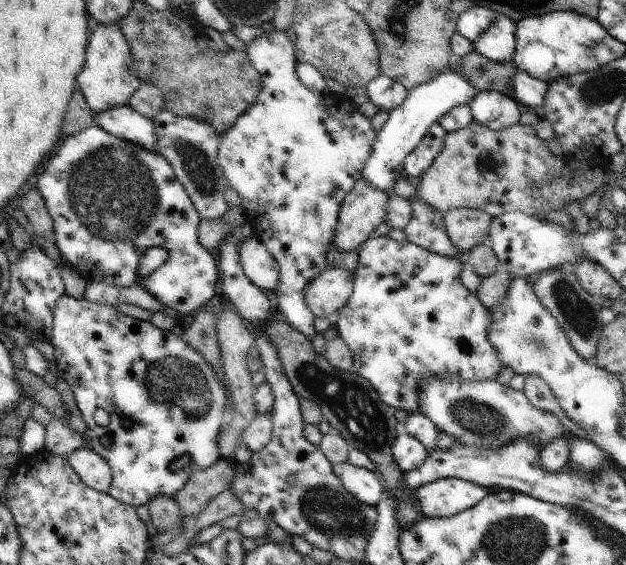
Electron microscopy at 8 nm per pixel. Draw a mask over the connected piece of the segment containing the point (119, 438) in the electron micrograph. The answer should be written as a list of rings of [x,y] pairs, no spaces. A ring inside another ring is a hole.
[[[66,293],[53,311],[51,331],[50,343],[55,349],[57,371],[70,385],[88,429],[83,434],[84,441],[109,463],[113,473],[108,491],[111,497],[133,507],[147,505],[159,495],[175,498],[193,471],[210,468],[221,458],[219,433],[227,419],[227,393],[223,381],[203,355],[191,349],[181,336],[159,329],[149,321],[123,315],[113,306],[75,299]],[[97,407],[109,413],[107,426],[95,422],[93,413]],[[104,437],[109,439],[108,446],[100,441]]]

